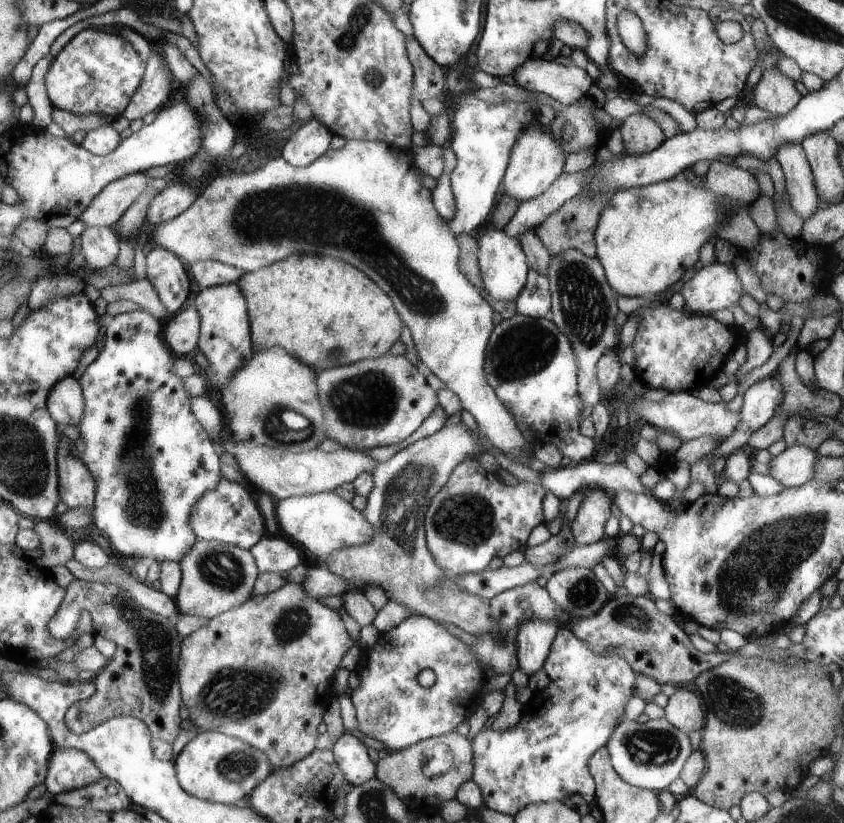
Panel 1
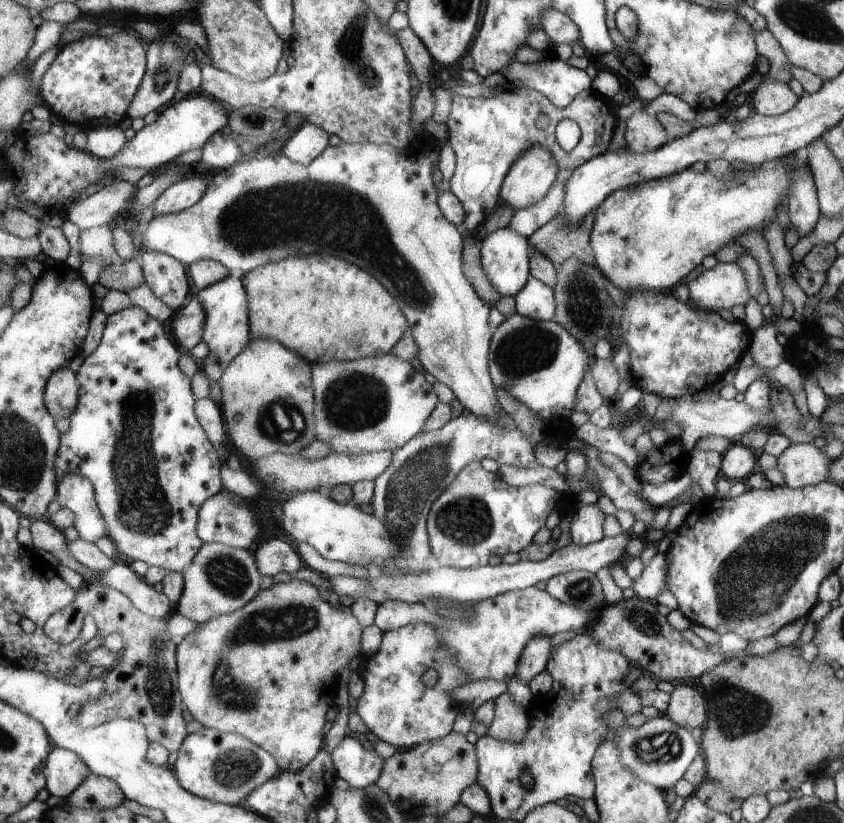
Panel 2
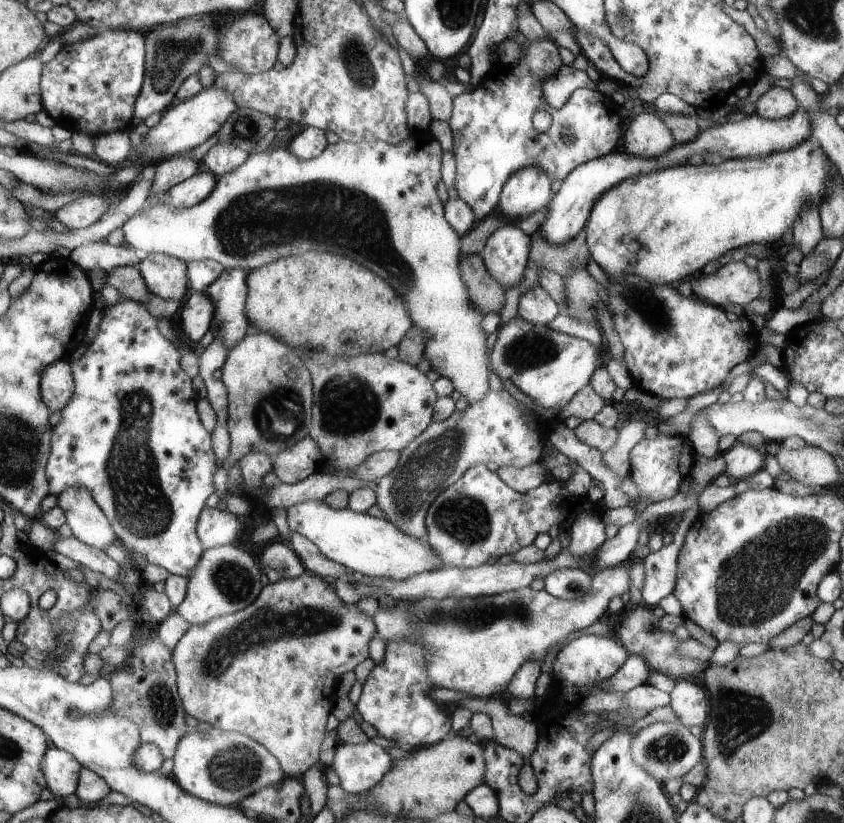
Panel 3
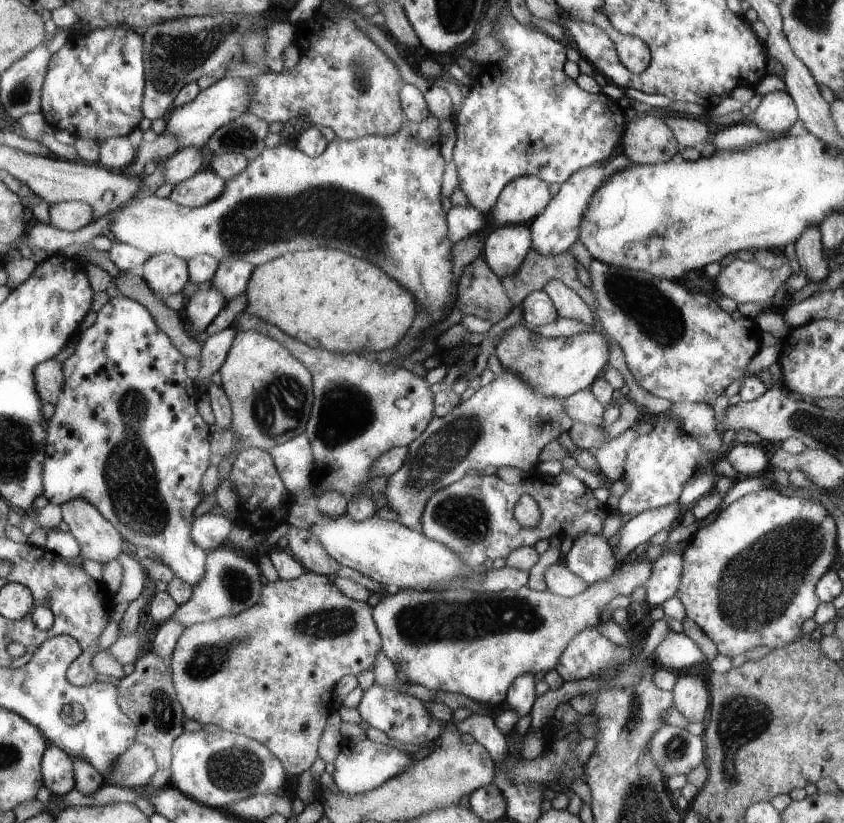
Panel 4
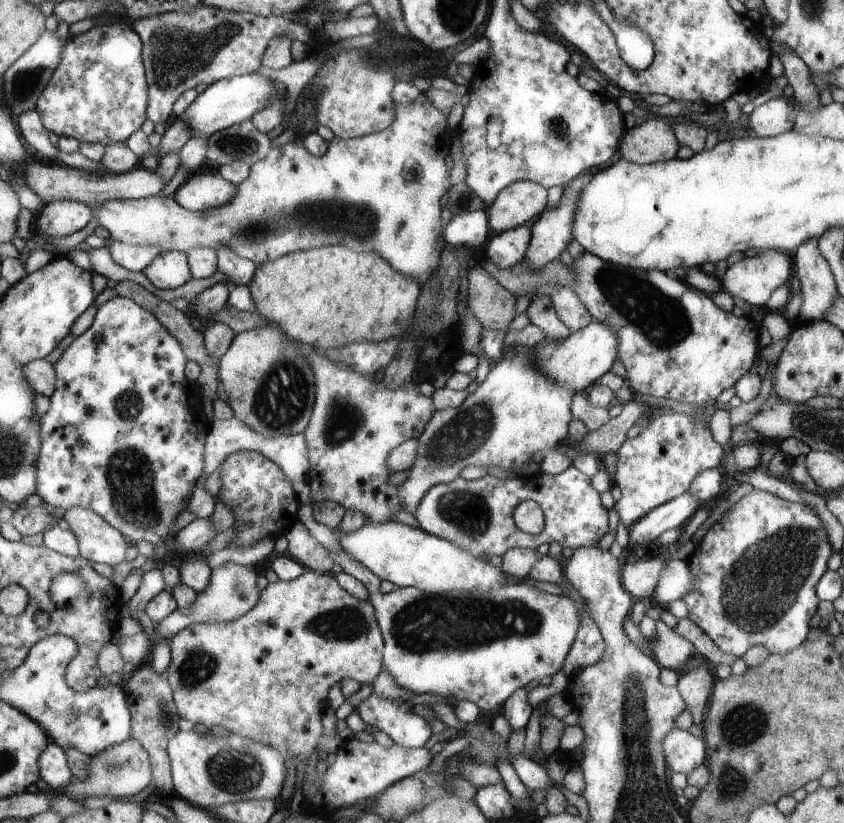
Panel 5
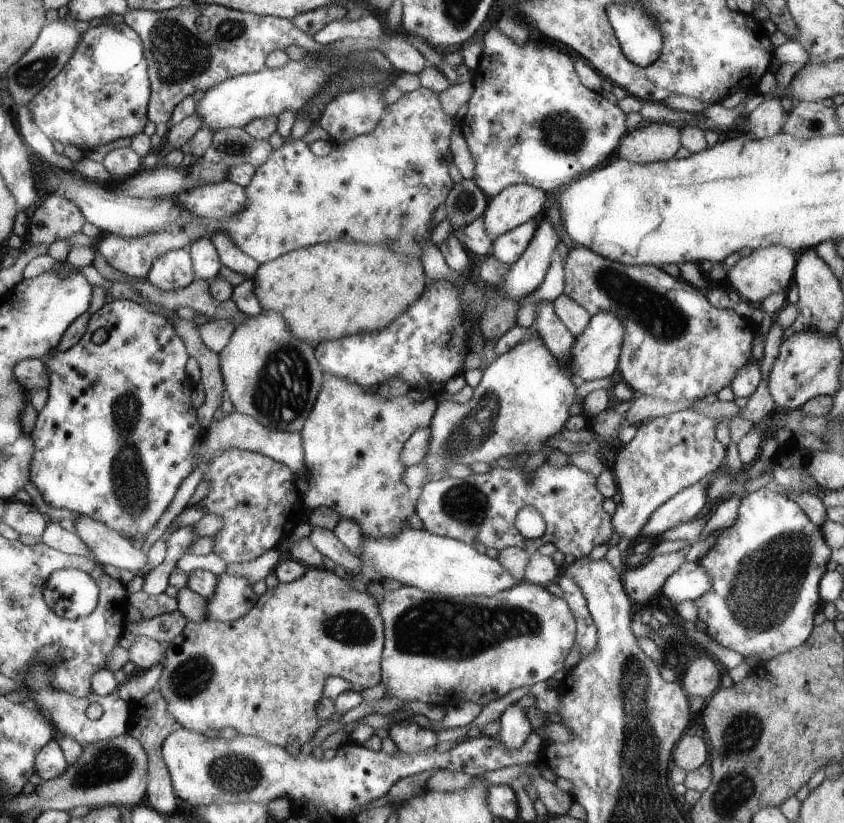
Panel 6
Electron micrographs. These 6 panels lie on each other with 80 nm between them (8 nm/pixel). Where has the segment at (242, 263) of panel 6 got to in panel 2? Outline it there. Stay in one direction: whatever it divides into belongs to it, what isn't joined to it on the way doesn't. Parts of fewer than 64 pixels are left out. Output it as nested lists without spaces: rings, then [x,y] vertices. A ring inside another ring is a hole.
[[[230,274],[224,280],[196,292],[195,298],[204,307],[206,318],[201,345],[206,346],[225,370],[251,341],[249,333],[249,308],[247,294],[238,274]]]

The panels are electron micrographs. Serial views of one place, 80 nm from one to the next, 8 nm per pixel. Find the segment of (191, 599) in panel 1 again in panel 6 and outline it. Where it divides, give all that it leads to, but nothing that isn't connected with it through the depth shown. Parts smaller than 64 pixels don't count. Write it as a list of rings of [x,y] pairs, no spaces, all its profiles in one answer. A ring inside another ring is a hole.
[[[225,571],[217,576],[217,590],[206,599],[206,619],[234,622],[248,614],[256,604],[253,584],[243,576]],[[176,609],[174,612],[146,619],[145,621],[130,621],[129,625],[126,625],[126,632],[134,634],[136,637],[144,635],[155,641],[170,642],[184,632],[185,626],[189,622],[189,618]]]

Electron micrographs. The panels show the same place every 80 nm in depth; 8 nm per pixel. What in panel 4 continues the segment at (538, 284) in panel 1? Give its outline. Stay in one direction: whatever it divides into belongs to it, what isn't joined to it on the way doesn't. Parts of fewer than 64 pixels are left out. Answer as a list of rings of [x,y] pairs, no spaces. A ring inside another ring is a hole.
[[[543,290],[532,292],[522,302],[522,312],[522,320],[528,328],[546,326],[558,320],[557,308]]]

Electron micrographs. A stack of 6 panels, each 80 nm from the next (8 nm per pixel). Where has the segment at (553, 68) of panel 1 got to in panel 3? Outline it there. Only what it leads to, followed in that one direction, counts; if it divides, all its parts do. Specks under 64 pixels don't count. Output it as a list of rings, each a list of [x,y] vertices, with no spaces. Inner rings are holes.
[[[572,65],[560,66],[558,74],[554,74],[552,78],[546,78],[542,84],[545,98],[557,108],[566,104],[568,96],[578,88],[596,90],[596,83],[586,75],[586,72],[579,71]]]

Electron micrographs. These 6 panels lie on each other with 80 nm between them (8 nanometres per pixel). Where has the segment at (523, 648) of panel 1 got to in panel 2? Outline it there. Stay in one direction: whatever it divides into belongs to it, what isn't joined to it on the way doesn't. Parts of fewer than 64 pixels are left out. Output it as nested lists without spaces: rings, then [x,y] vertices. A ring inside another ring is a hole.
[[[538,635],[525,646],[525,650],[517,666],[517,676],[528,682],[544,671],[550,654],[550,637]]]

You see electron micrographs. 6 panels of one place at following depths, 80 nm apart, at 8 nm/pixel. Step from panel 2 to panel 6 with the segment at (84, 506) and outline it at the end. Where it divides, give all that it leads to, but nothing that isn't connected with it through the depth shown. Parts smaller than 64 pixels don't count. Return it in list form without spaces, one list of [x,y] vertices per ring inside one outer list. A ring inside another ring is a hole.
[[[78,516],[74,520],[76,534],[86,544],[91,556],[99,564],[116,566],[138,572],[146,566],[146,551],[136,550],[130,538],[119,531],[112,530],[106,523],[100,522],[91,516]]]

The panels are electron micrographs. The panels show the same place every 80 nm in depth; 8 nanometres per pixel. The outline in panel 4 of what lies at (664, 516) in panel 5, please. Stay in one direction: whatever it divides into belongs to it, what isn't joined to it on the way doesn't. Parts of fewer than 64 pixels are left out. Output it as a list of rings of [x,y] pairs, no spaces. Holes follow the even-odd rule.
[[[676,500],[672,504],[644,511],[632,520],[628,520],[619,531],[620,540],[614,548],[618,563],[620,564],[638,545],[648,543],[652,536],[662,530],[667,530],[676,520],[680,522],[684,513],[691,508],[692,506],[687,506],[680,500]]]

